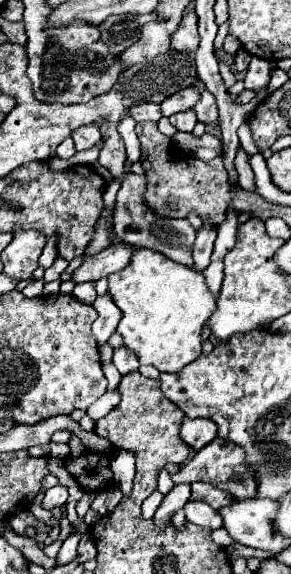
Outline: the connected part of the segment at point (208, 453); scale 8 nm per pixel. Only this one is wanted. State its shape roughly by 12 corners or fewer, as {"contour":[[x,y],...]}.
{"contour":[[214,438],[170,474],[174,484],[208,482],[254,498],[242,448]]}

